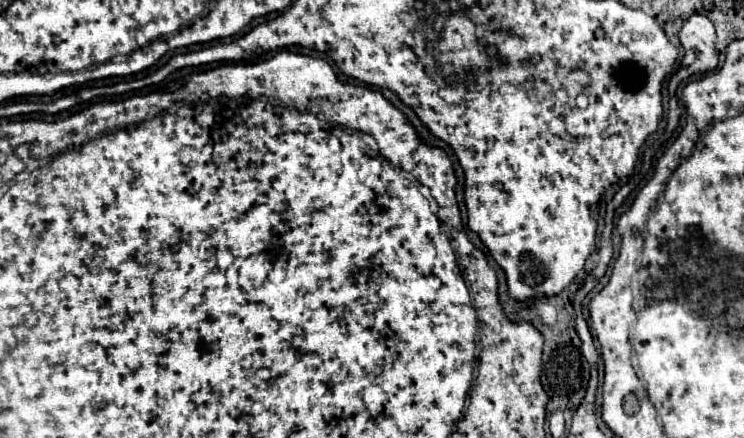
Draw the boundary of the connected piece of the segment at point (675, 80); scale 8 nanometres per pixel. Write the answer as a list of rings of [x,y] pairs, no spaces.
[[[693,14],[683,28],[679,30],[679,42],[685,50],[681,68],[669,82],[671,96],[675,94],[675,88],[687,80],[693,74],[709,72],[717,66],[717,52],[715,52],[715,28],[713,22],[707,16]]]

